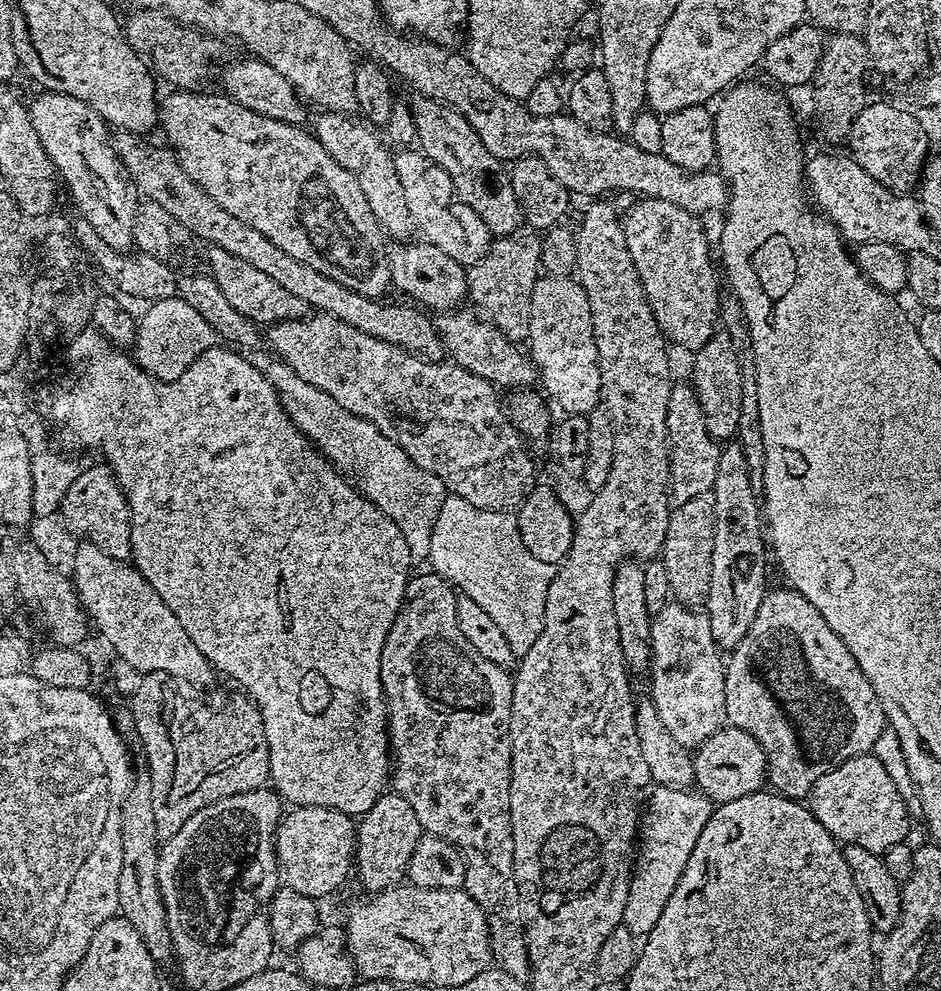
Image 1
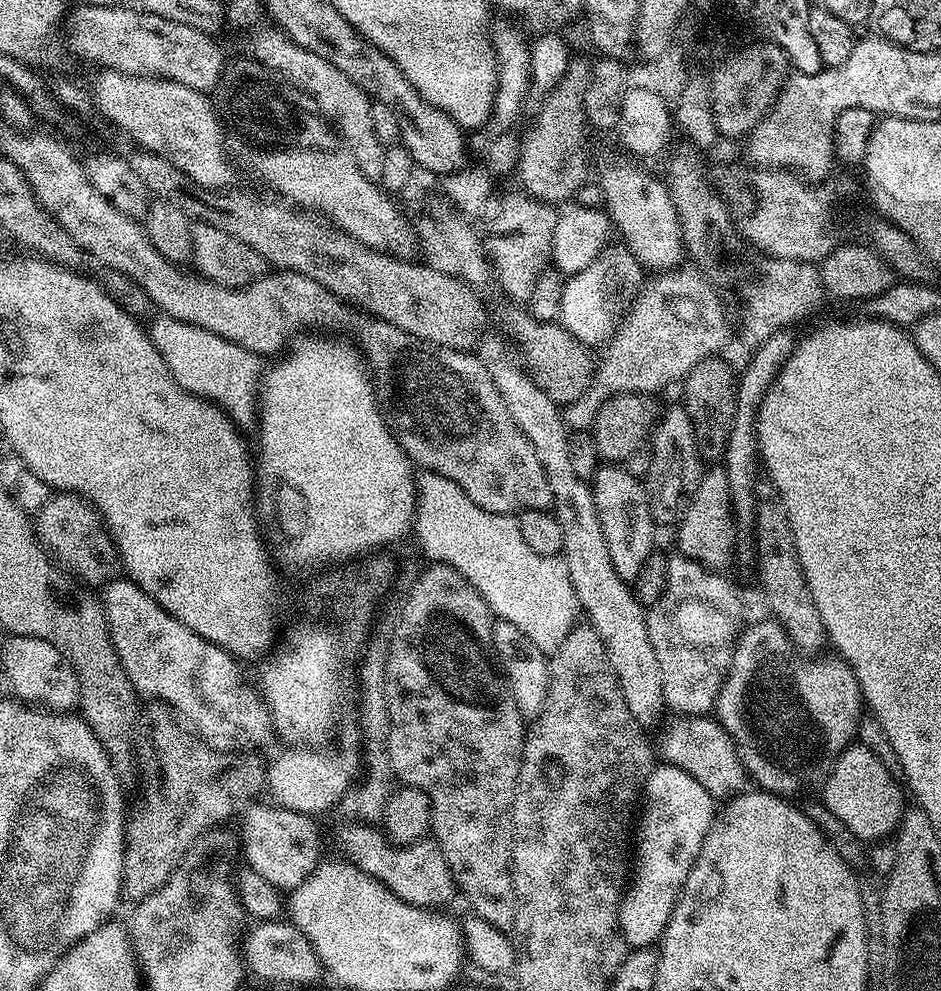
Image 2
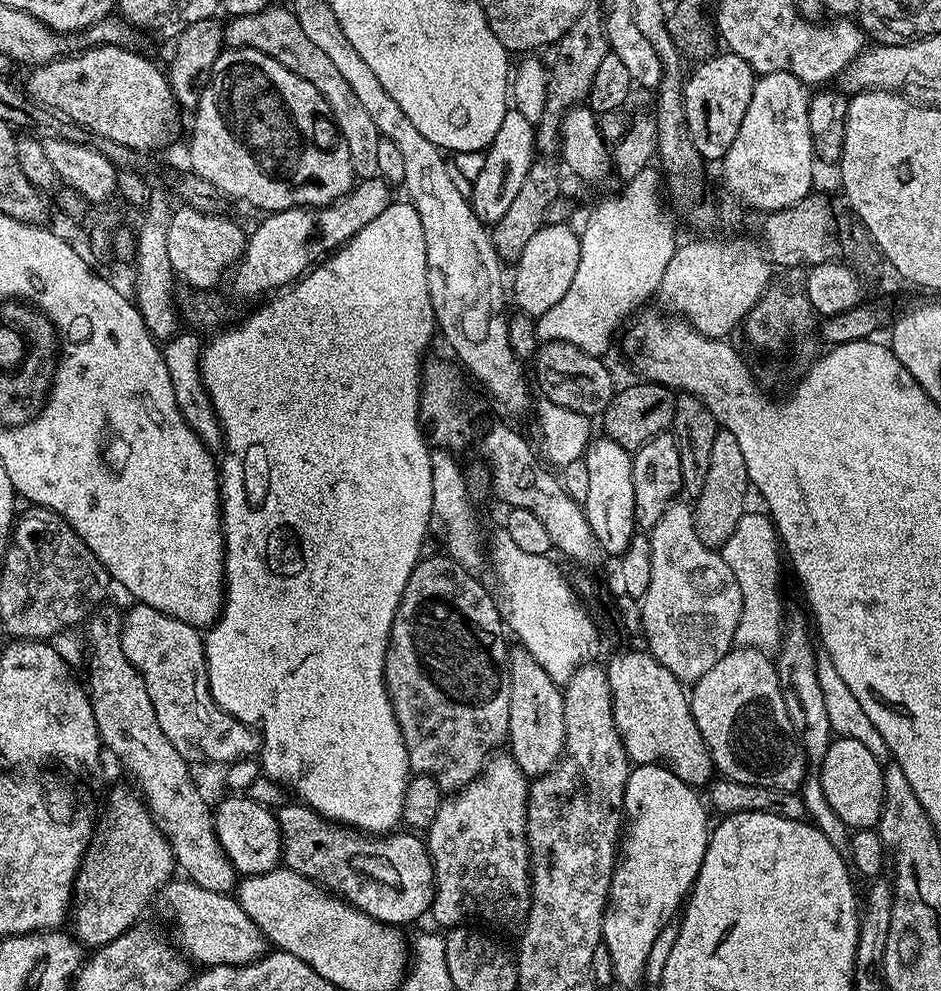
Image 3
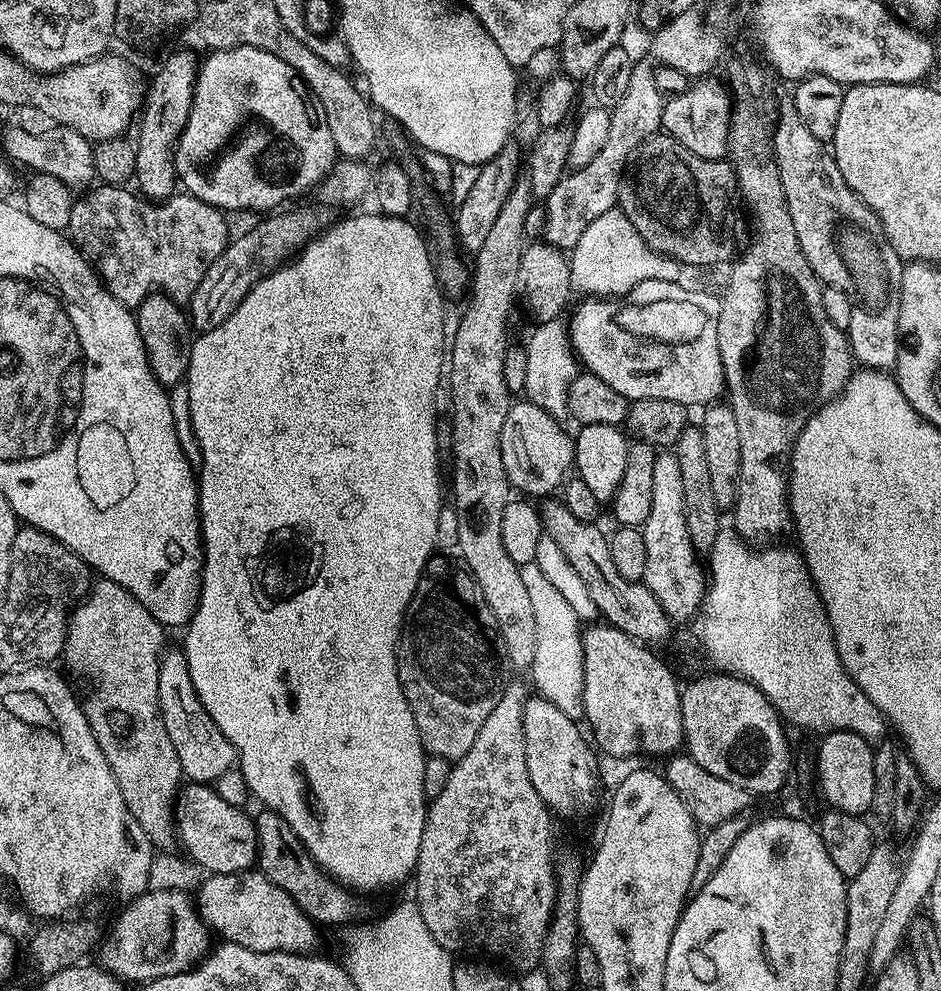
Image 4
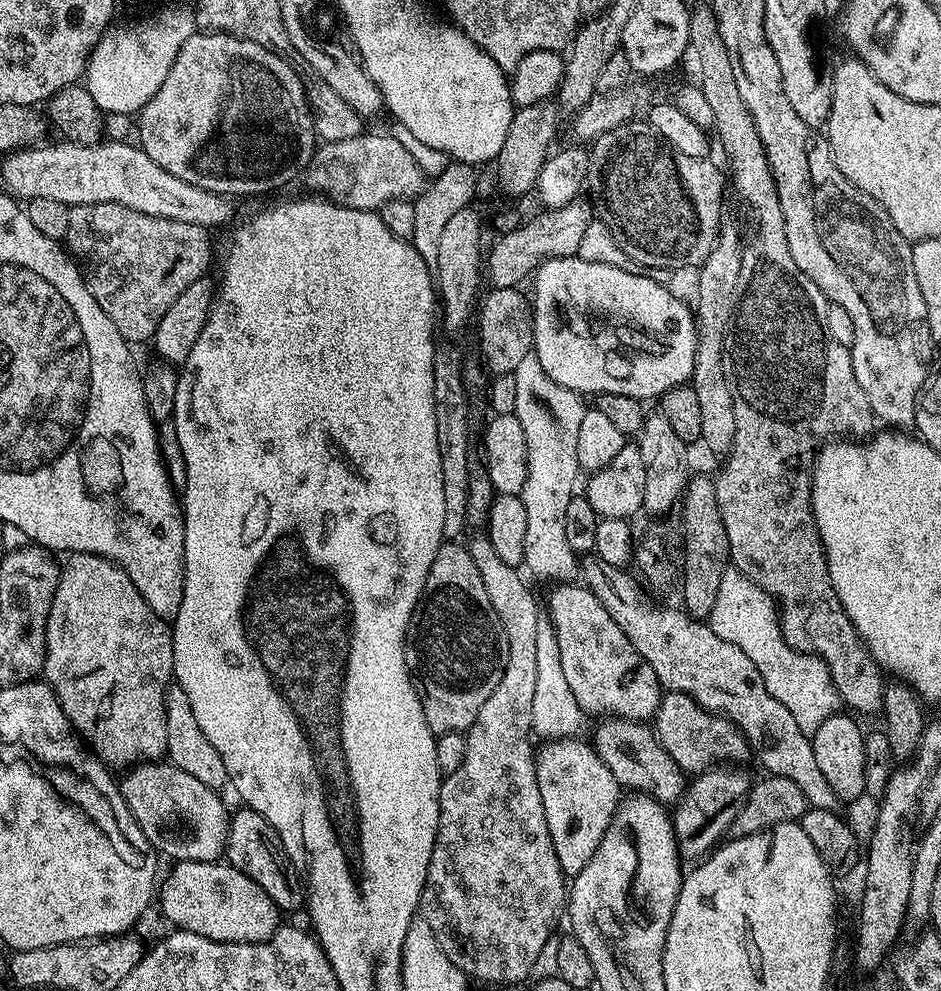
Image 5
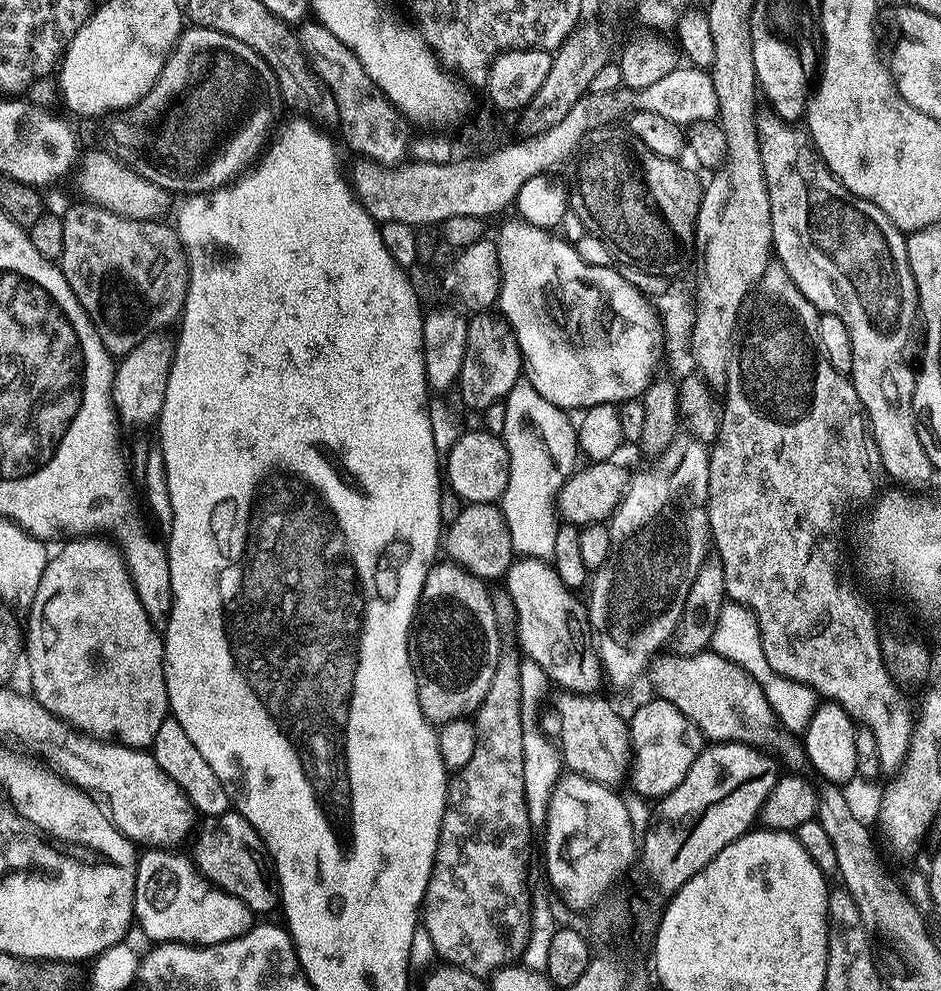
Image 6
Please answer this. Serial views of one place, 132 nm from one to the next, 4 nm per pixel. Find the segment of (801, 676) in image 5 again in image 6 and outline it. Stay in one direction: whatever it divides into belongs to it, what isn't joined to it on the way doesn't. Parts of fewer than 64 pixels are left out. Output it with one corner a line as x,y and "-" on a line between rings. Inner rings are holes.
725,603
722,614
718,618
718,626
714,630
710,648
711,651
736,664
755,680
766,702
772,707
773,717
778,721
779,727
793,734
803,734
807,730
810,726
810,718
818,707
816,692
810,686
798,684
785,676
779,676
772,669
762,650
758,624
748,609
741,607
740,604

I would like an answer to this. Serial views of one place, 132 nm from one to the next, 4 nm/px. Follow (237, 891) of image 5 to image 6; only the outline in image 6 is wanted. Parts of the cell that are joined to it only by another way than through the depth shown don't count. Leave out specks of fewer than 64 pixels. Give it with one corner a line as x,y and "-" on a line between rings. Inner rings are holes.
152,846
139,853
134,873
134,891
132,900
136,903
135,923
140,924
148,942
162,944
187,944
203,946
205,944
221,944
227,940
238,938
253,927
254,914
238,898
234,898
221,888
210,886
200,875
195,863
187,855
175,856
175,851
164,846

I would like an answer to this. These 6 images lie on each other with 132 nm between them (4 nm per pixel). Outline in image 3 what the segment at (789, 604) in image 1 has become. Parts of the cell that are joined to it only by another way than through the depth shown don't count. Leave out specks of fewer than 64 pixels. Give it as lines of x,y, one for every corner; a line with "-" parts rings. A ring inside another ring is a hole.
733,647
691,685
690,703
694,722
712,755
712,767
721,777
750,786
773,787
774,790
790,792
796,792
804,783
810,765
792,727
781,676
769,653
758,648

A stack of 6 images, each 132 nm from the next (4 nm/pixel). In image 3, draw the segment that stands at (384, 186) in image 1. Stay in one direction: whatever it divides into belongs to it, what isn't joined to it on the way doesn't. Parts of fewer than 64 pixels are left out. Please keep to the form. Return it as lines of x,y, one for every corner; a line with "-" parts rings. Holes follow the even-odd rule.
269,6
262,9
258,14
246,14
245,16
233,16
224,24
224,42
230,48
253,48
286,66
298,78
306,78
318,94
326,102
332,121
336,123
336,129
346,142
350,150
350,162
352,163
353,177
361,181
368,181
378,176
378,142
381,140
379,130
370,119
370,114
366,114
362,102
350,90
350,85
346,83
346,78
338,74
337,68
306,38
306,33
302,31
302,26
298,26
298,18
287,7
275,8

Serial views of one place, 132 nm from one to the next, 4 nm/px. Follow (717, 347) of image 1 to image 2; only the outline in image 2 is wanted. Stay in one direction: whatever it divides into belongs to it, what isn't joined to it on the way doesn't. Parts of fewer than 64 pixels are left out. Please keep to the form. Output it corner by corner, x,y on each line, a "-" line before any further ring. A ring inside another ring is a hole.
713,356
696,364
682,380
682,386
684,386
682,403
686,414
690,414
690,422
694,422
696,445
700,451
701,460
705,462
719,461
726,450
726,442
734,426
737,379
737,373
722,357

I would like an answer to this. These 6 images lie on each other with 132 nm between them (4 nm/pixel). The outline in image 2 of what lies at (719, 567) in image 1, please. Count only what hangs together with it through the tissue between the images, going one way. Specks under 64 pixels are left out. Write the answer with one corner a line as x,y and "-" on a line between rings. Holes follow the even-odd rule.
791,327
778,330
762,343
744,371
739,373
736,382
736,413
734,426
730,430
730,438
726,442
726,450
722,457
722,467
726,478
730,478
730,498
732,499
732,515
736,518
738,539
735,555
751,561
754,556
753,528
755,526
755,484
758,473
762,468
760,445
756,442
756,415
764,395
770,390
776,376
786,366
786,362
794,354
798,343
798,336
-
759,470
759,471
758,471
-
758,471
758,472
756,472

